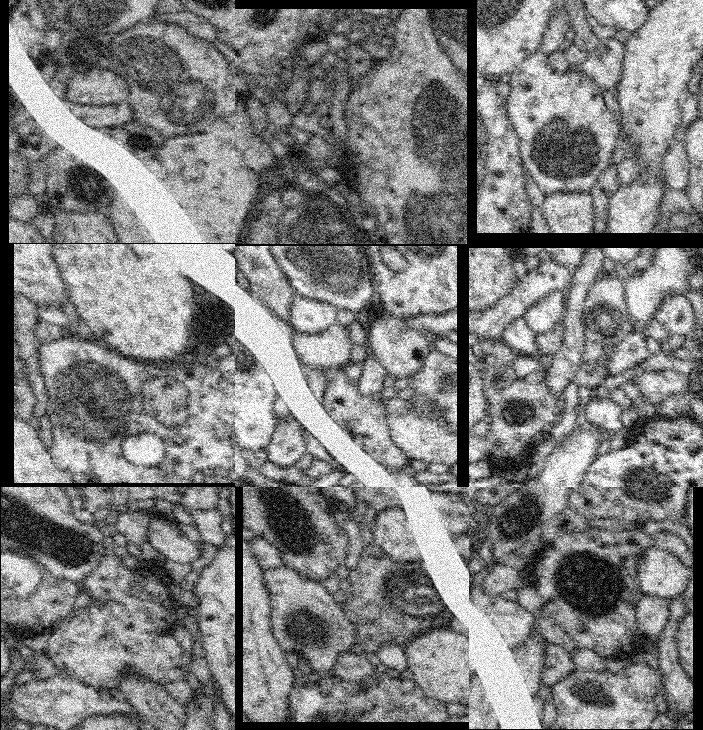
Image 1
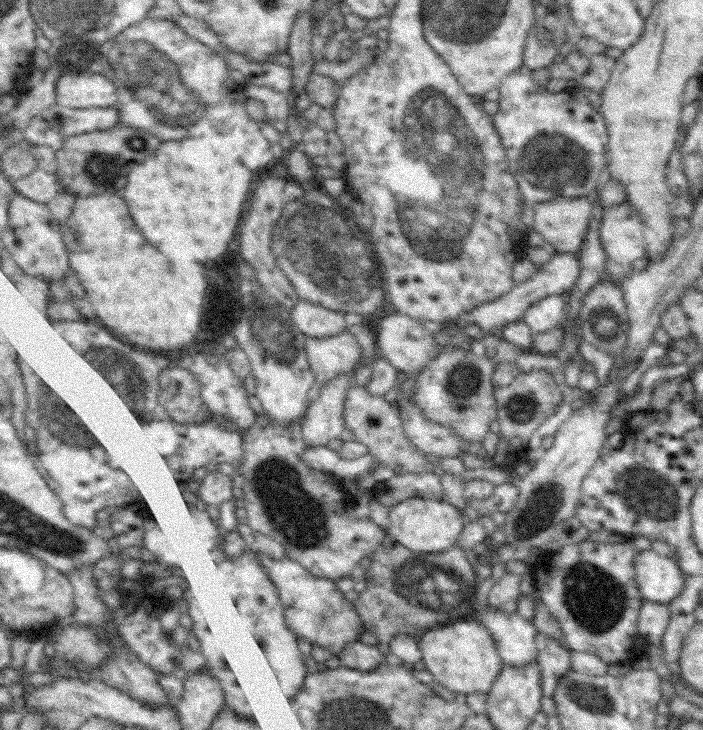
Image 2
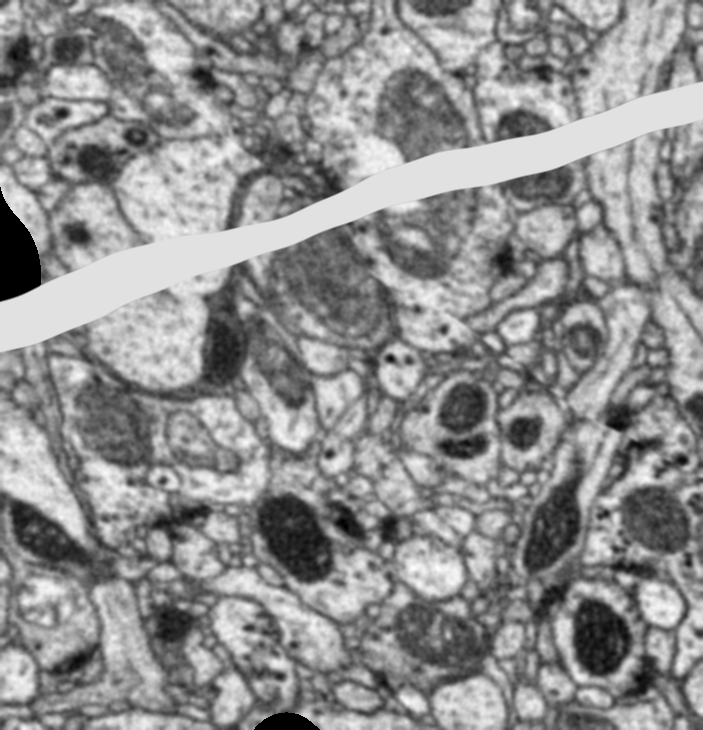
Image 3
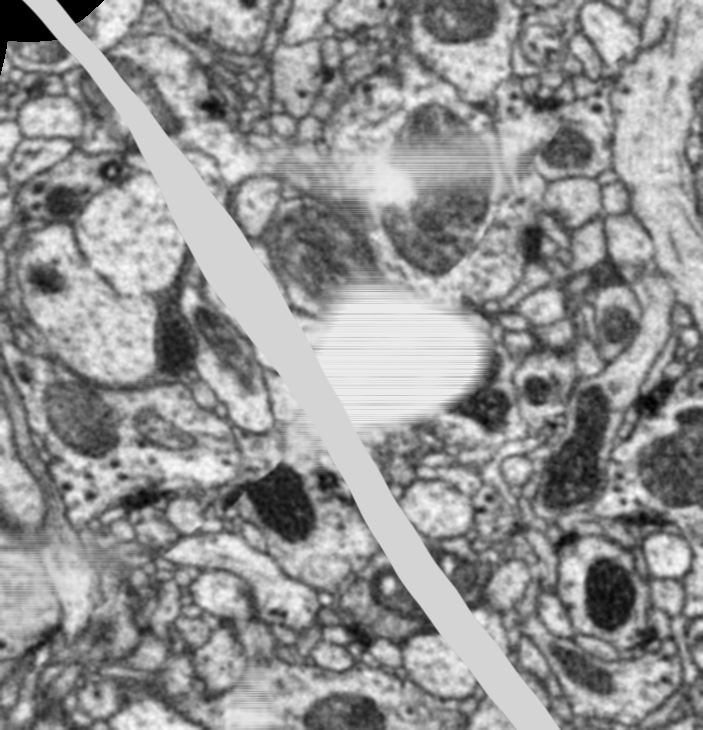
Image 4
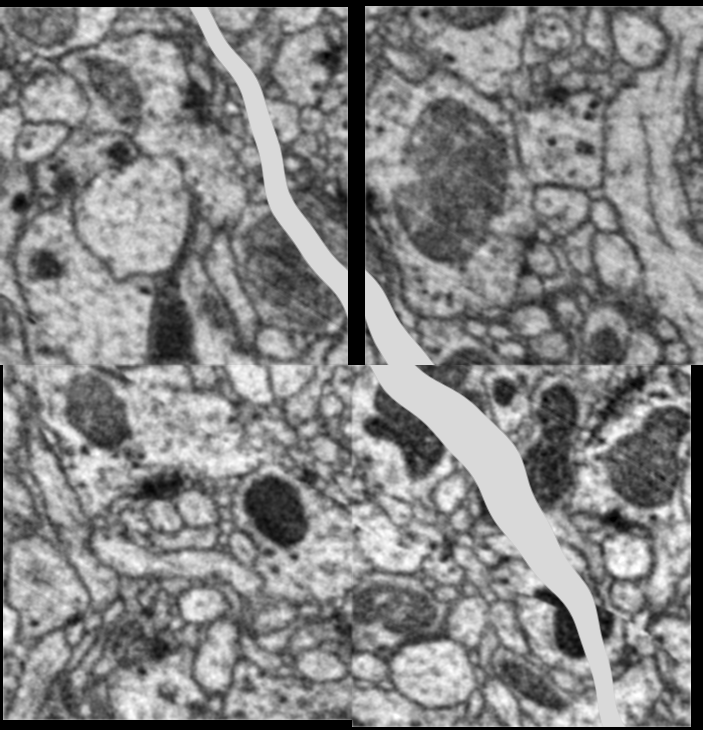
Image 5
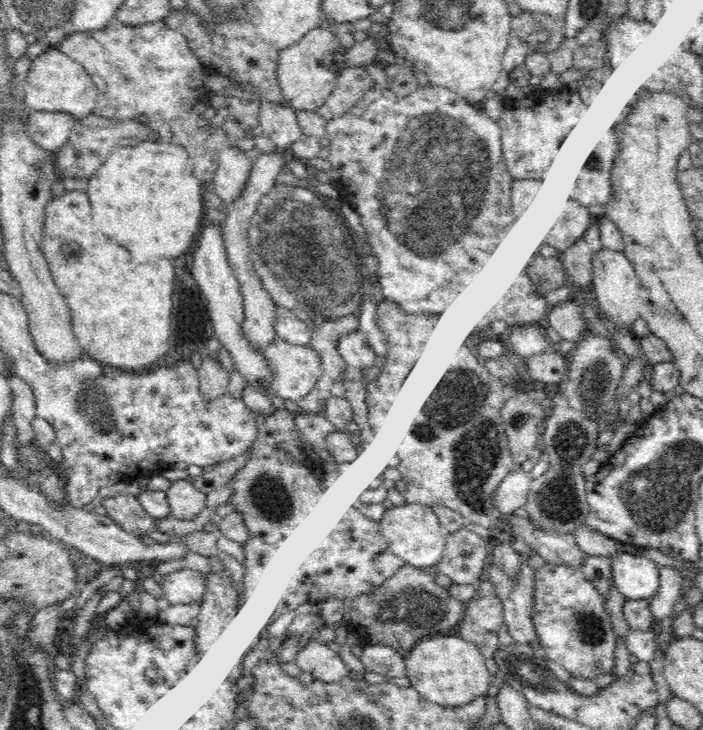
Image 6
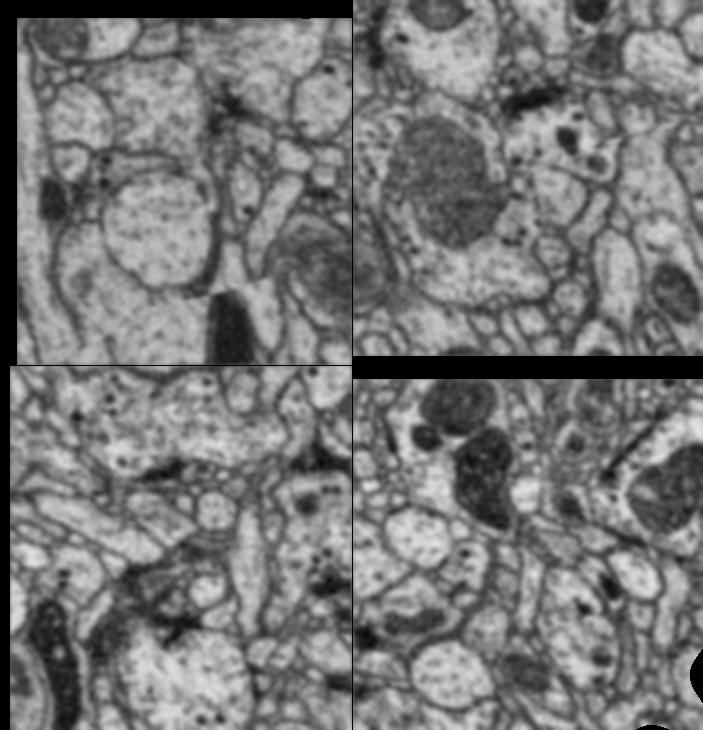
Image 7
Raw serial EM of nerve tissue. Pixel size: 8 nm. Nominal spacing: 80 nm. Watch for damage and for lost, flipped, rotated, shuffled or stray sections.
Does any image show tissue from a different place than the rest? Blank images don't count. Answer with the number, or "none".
none

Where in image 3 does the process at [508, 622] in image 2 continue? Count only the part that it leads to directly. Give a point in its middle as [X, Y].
[532, 707]

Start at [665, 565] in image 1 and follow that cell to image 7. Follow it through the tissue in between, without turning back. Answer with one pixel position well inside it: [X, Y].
[641, 580]

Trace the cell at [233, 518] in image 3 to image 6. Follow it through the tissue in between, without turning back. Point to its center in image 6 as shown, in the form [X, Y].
[184, 501]

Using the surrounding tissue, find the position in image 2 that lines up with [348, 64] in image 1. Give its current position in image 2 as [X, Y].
[344, 62]

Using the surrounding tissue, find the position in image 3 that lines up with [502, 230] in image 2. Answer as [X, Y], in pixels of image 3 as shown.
[485, 244]

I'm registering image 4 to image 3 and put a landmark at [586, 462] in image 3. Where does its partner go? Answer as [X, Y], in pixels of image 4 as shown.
[600, 417]

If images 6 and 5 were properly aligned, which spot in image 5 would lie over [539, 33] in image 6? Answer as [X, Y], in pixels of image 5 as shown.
[557, 32]

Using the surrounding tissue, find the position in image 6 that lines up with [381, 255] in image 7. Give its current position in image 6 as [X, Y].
[354, 259]

